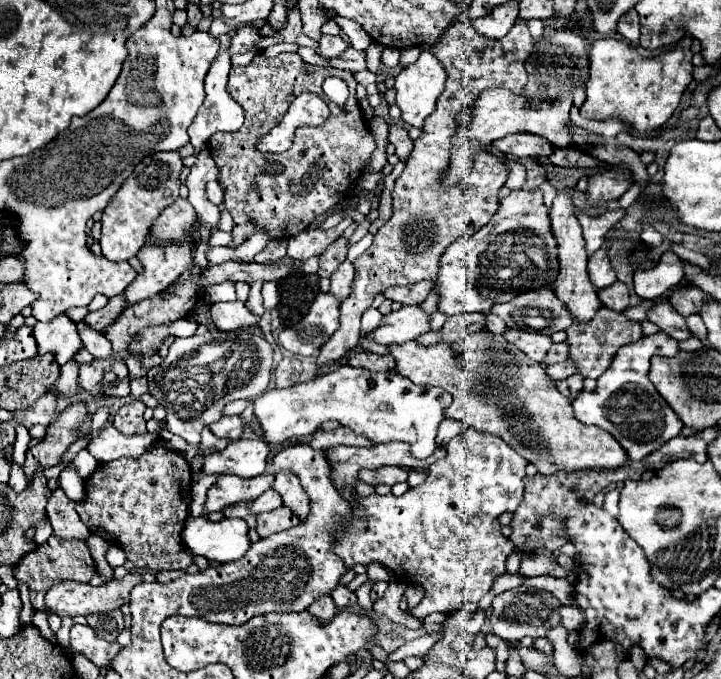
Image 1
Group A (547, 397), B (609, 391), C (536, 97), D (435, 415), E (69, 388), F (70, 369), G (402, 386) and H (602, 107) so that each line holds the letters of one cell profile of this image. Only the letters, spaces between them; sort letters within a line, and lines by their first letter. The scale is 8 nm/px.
A
B
C
D G
E F
H

